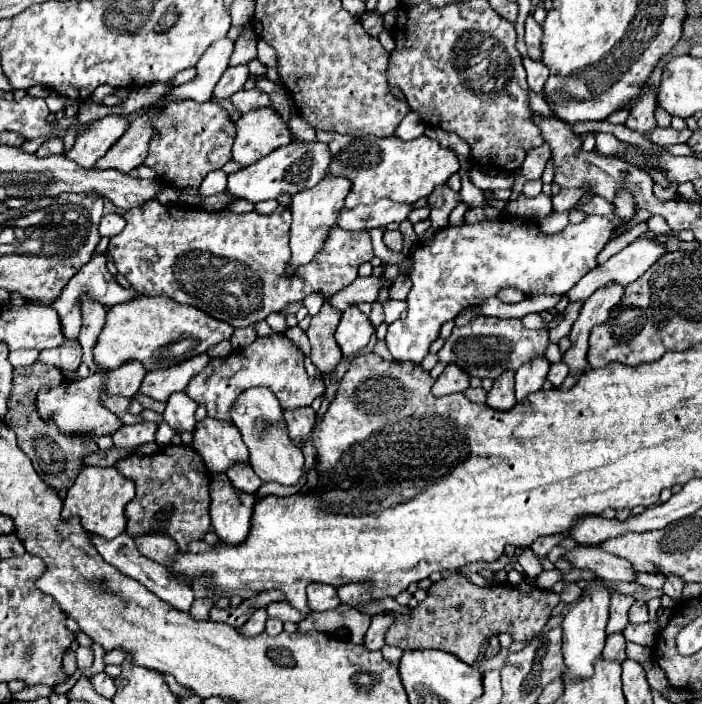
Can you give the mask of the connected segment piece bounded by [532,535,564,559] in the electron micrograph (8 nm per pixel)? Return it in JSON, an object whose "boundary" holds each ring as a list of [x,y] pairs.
{"boundary":[[[548,535],[548,537],[540,537],[540,539],[536,539],[536,541],[532,543],[532,551],[542,559],[542,557],[546,557],[546,555],[550,553],[550,549],[552,549],[554,545],[558,545],[562,539],[564,539],[564,535]]]}

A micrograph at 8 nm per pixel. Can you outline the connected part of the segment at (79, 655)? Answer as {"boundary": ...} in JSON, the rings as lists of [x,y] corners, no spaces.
{"boundary":[[[78,647],[76,649],[76,663],[80,669],[88,669],[94,661],[94,655],[92,655],[92,649],[86,649],[86,647]]]}

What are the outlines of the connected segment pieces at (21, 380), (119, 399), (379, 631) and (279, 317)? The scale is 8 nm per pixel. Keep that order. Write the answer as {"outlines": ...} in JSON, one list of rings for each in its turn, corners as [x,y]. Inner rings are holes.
{"outlines":[[[[36,361],[34,365],[28,365],[28,367],[16,367],[12,377],[12,391],[8,397],[8,413],[4,415],[6,425],[18,435],[20,449],[30,457],[38,475],[56,491],[70,487],[84,467],[82,457],[98,449],[98,445],[92,439],[84,439],[82,435],[74,435],[74,433],[62,433],[54,425],[54,421],[44,421],[38,415],[38,409],[36,409],[38,391],[42,387],[60,387],[62,383],[64,383],[64,375],[54,365]]],[[[102,393],[102,403],[104,403],[104,407],[106,409],[110,409],[112,413],[124,413],[124,411],[128,411],[128,405],[130,405],[130,399],[126,399],[126,397],[122,397],[122,395],[106,395],[106,393]]],[[[380,613],[380,615],[372,617],[370,629],[364,637],[364,647],[366,649],[380,651],[384,647],[384,631],[386,631],[386,625],[390,625],[390,621],[392,621],[392,613]]],[[[281,312],[270,314],[266,318],[266,322],[268,323],[268,325],[272,328],[272,330],[275,333],[283,333],[288,328],[285,316]]]]}

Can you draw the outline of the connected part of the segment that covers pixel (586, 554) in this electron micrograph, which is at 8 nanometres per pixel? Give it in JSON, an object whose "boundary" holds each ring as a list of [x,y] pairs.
{"boundary":[[[578,545],[576,549],[568,551],[564,559],[568,559],[580,569],[594,571],[604,581],[636,581],[638,575],[638,571],[630,565],[630,561],[614,557],[612,553],[606,553],[602,547]]]}

